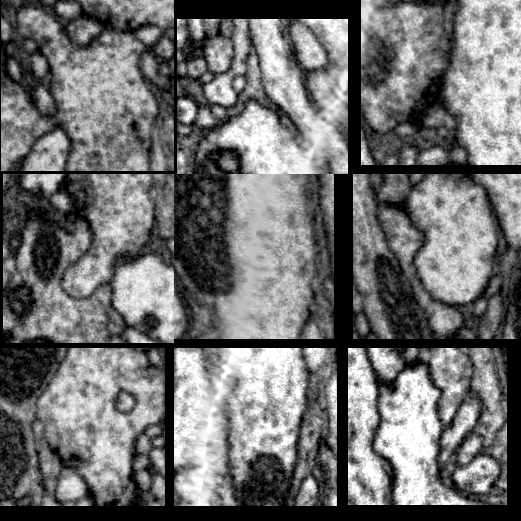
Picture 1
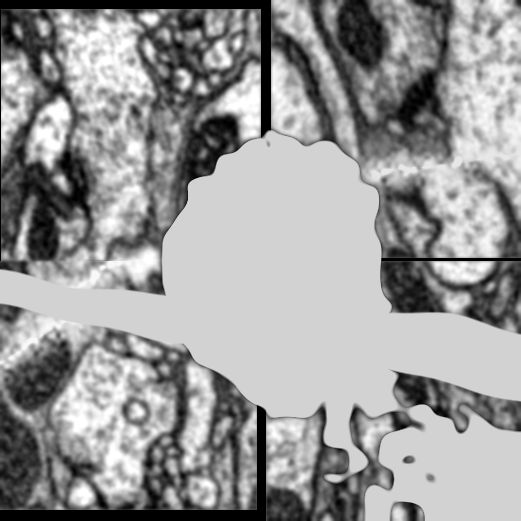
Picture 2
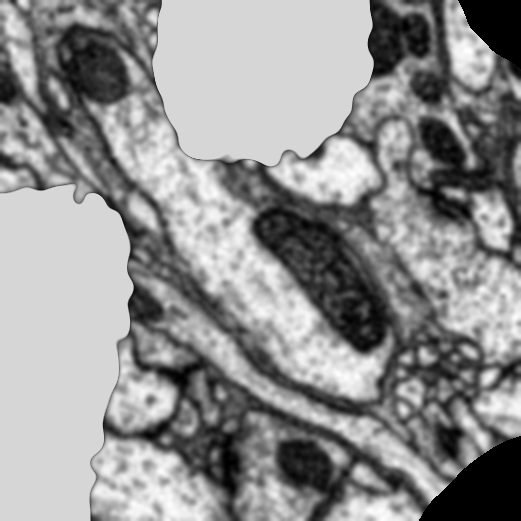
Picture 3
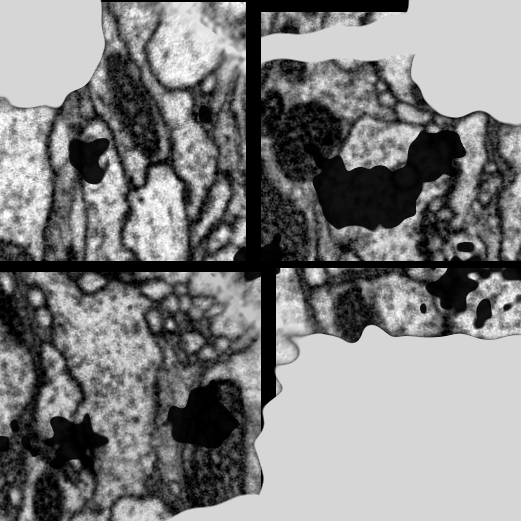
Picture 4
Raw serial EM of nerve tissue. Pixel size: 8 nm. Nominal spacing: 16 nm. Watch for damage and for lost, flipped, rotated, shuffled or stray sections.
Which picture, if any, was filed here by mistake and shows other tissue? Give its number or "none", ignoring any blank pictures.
none

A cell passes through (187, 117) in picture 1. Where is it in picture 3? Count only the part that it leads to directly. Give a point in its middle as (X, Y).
(426, 355)

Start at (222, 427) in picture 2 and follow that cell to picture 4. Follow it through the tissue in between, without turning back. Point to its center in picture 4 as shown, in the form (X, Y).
(490, 187)

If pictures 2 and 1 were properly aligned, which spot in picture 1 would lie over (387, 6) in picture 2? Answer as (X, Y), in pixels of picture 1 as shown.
(393, 21)

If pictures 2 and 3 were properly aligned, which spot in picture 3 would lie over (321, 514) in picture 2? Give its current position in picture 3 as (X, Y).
(72, 103)

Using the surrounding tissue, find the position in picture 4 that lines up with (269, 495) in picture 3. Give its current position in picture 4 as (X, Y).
(402, 316)

